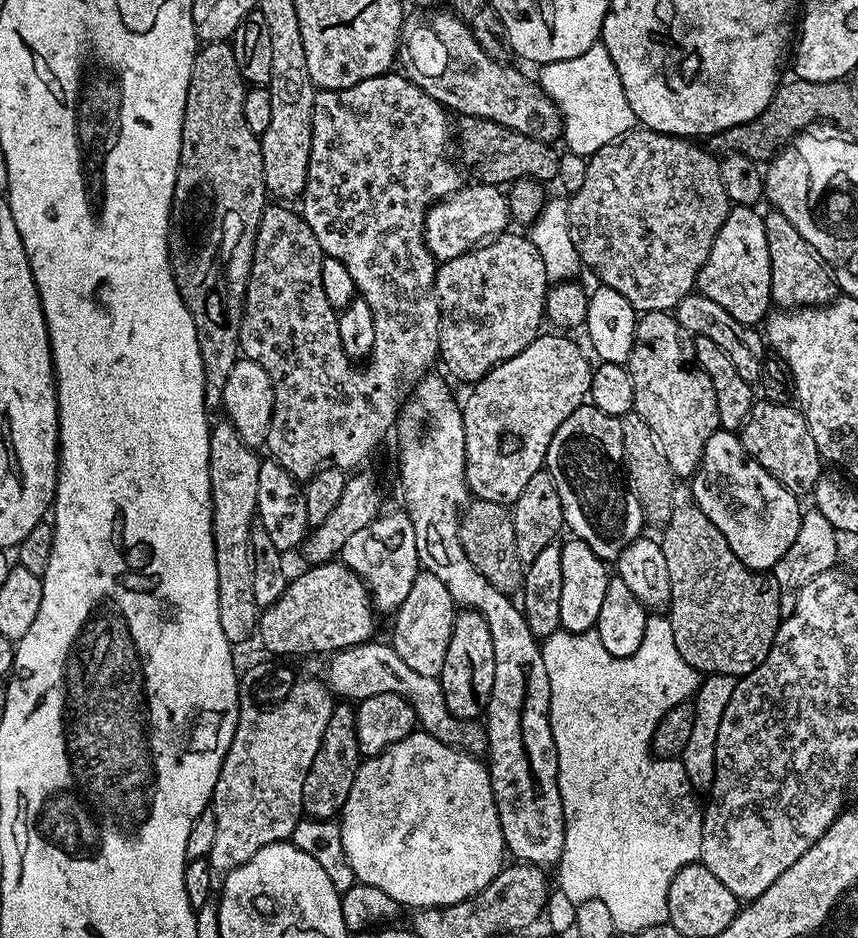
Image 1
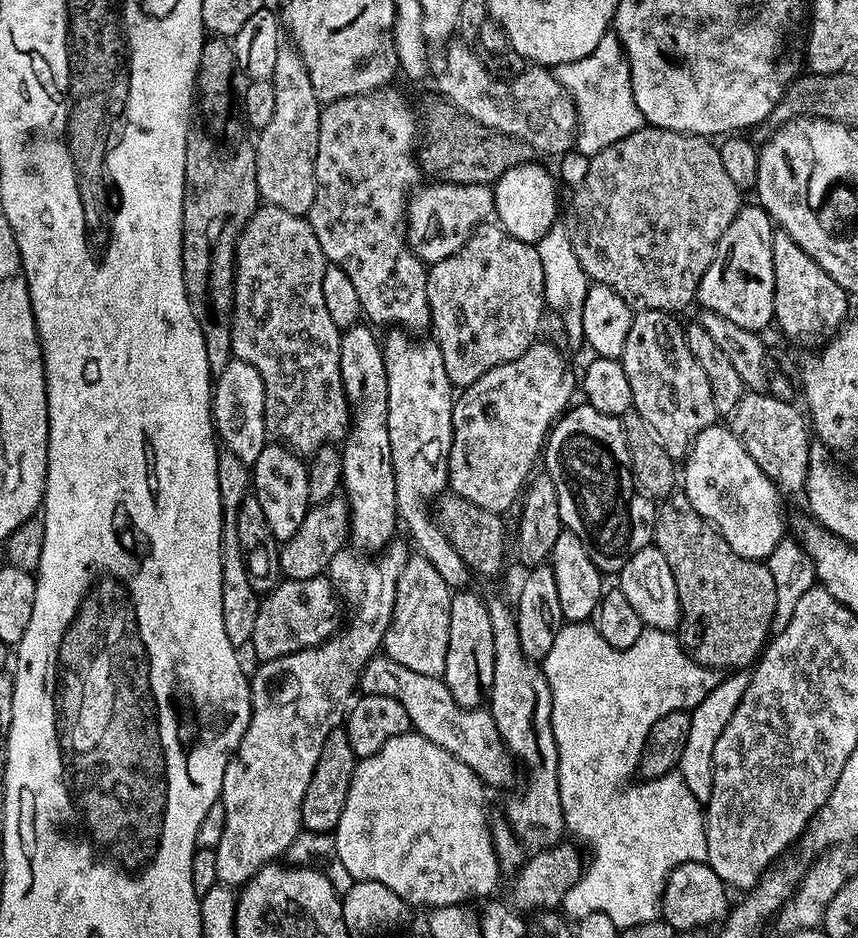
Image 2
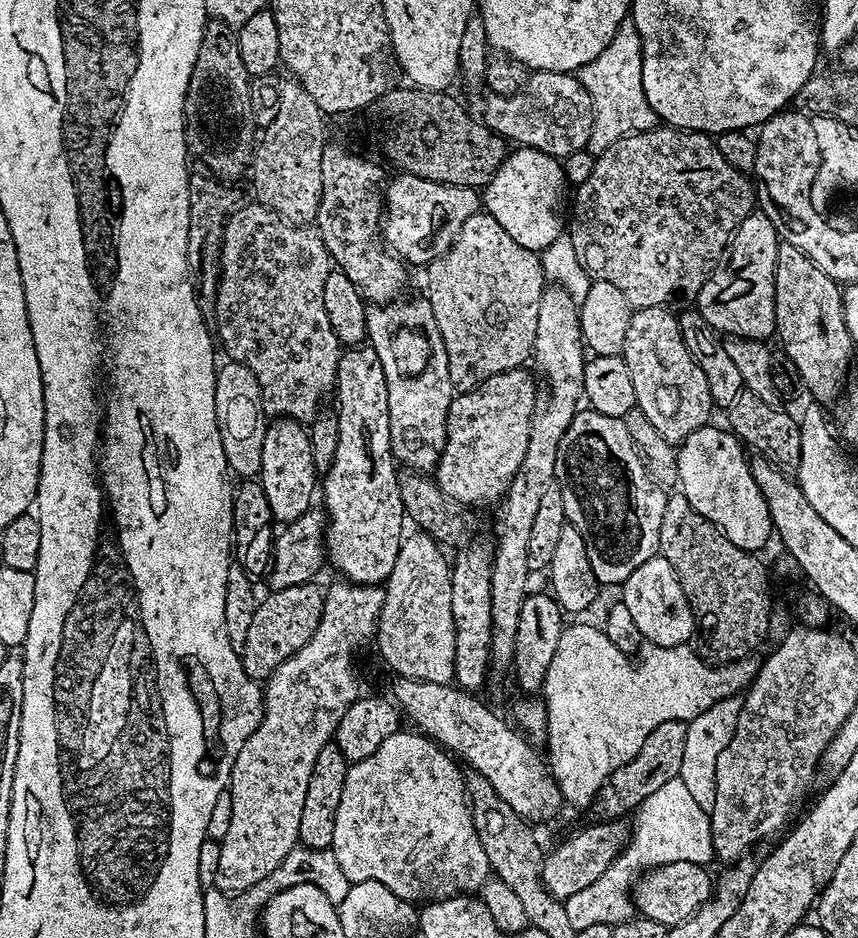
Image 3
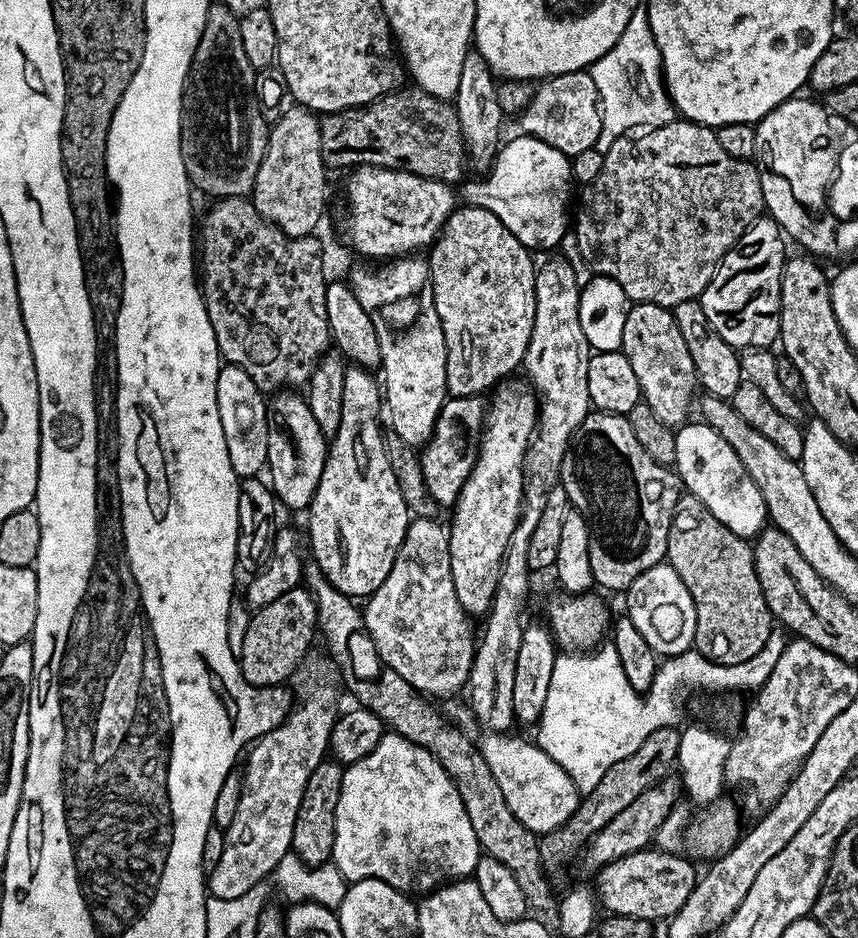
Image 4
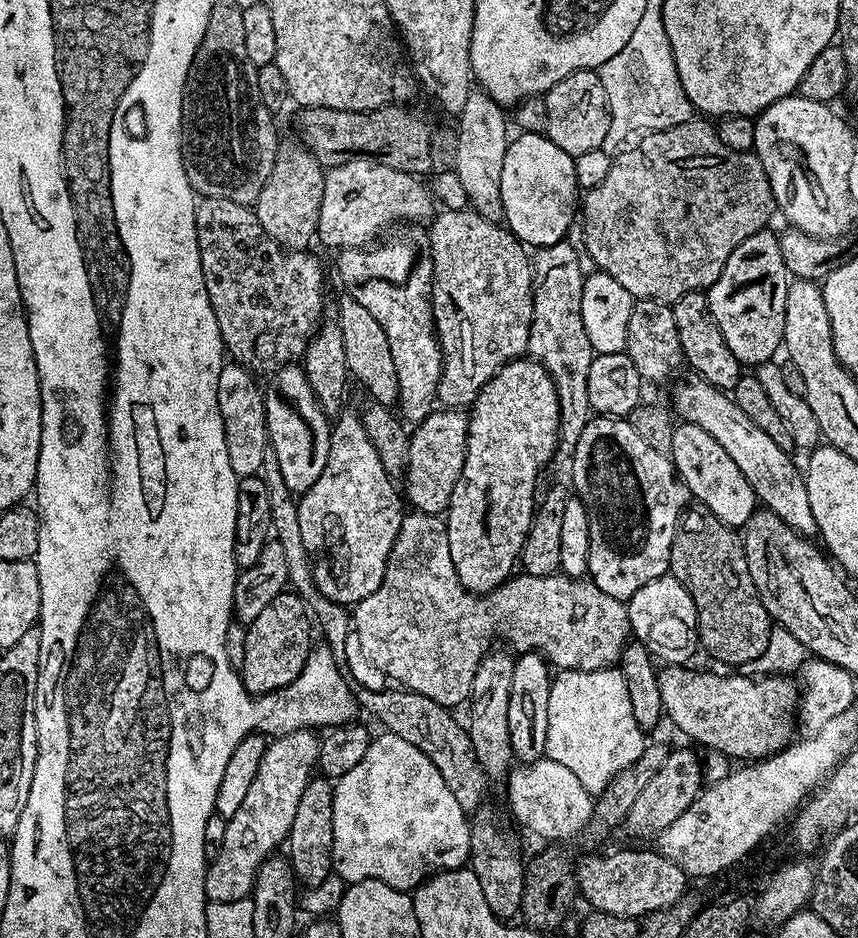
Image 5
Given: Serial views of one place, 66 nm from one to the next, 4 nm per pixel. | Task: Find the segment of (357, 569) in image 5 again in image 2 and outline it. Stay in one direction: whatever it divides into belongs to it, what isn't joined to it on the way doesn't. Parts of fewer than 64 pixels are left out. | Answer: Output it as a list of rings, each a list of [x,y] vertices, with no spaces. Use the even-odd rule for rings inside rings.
[[[360,327],[349,328],[340,337],[340,377],[350,409],[350,427],[342,448],[342,492],[348,501],[351,543],[361,553],[376,554],[397,535],[396,483],[390,458],[384,350],[371,327]]]

